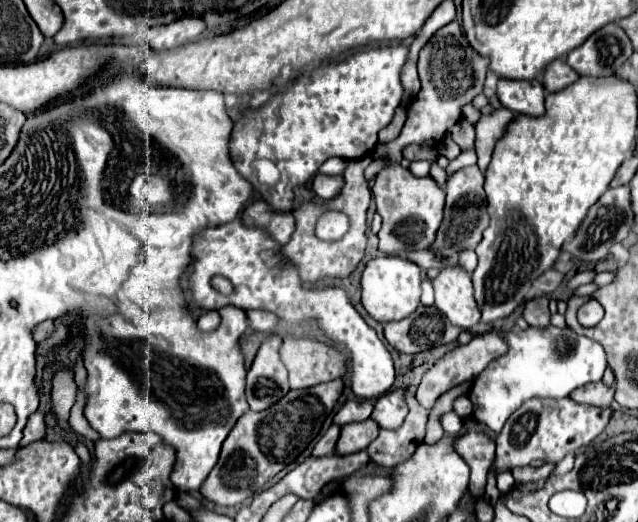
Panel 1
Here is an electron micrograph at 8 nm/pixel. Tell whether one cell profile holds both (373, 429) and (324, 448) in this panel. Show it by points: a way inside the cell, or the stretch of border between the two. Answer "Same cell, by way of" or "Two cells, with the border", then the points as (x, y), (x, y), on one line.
Two cells, with the border (336, 453), (335, 448), (337, 445), (337, 440), (340, 436), (340, 427)

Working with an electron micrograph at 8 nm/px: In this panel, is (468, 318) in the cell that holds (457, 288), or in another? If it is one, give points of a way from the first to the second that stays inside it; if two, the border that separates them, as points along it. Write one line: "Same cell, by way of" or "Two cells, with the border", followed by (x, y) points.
Same cell, by way of (458, 300)

